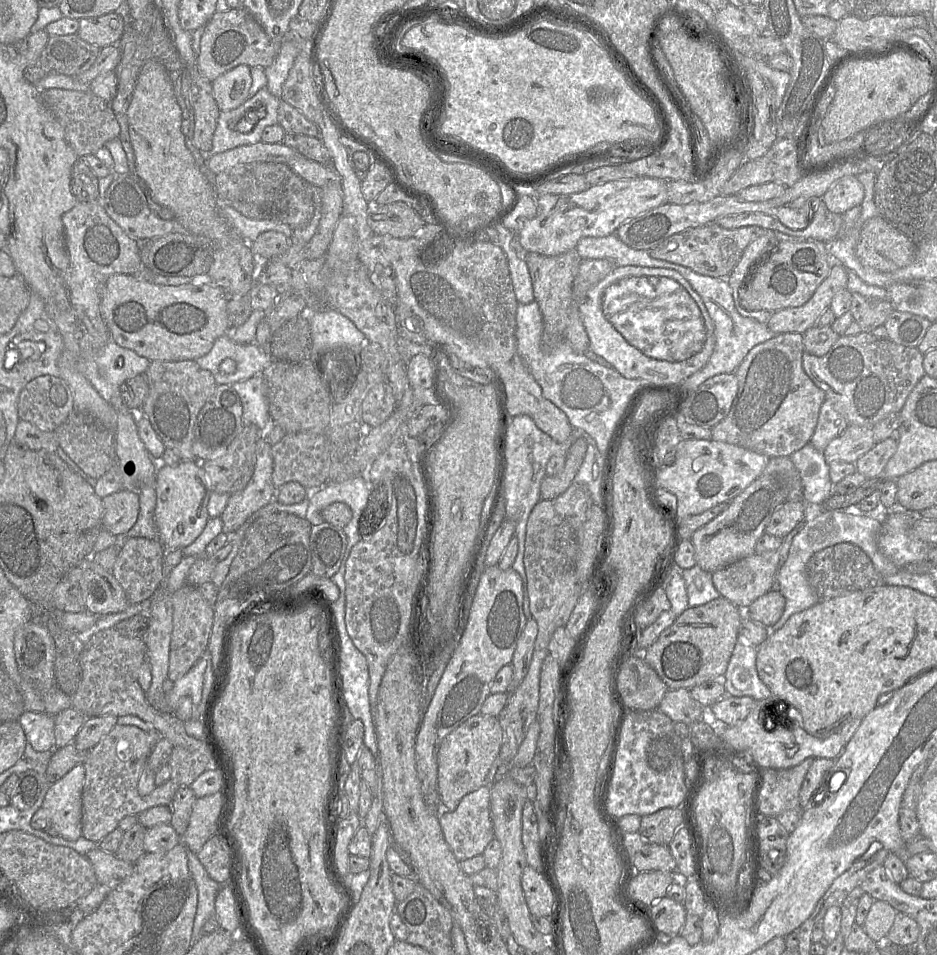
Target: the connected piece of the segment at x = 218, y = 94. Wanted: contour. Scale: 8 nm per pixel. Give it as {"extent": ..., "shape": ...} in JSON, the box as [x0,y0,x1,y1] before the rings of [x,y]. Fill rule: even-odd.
{"extent":[212,65,251,111],"shape":[[[239,65],[217,77],[212,86],[219,109],[228,111],[245,103],[251,84],[251,67],[248,65]]]}

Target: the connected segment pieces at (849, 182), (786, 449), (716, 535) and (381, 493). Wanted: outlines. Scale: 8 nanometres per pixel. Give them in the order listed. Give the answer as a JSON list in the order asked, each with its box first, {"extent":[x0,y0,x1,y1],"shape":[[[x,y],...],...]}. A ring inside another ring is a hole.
[{"extent":[822,175,864,215],"shape":[[[850,175],[837,180],[822,196],[822,201],[831,212],[842,215],[859,206],[864,194],[864,187],[857,176]]]},{"extent":[712,332,826,457],"shape":[[[788,332],[754,346],[735,371],[738,392],[728,415],[712,428],[712,440],[734,444],[768,457],[790,456],[810,442],[819,411],[826,399],[802,365],[803,334]]]},{"extent":[693,474,786,573],"shape":[[[761,474],[726,510],[693,533],[696,564],[713,573],[754,554],[756,542],[764,534],[773,512],[786,500],[785,487],[775,477]]]},{"extent":[359,484,389,539],"shape":[[[372,484],[368,502],[359,519],[361,539],[373,535],[384,523],[389,511],[387,490],[382,484]]]}]

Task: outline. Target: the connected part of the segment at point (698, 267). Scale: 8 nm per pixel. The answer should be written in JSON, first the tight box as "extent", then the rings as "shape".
{"extent":[648,223,773,279],"shape":[[[707,223],[705,225],[698,226],[695,228],[689,228],[689,229],[687,229],[681,233],[674,234],[674,235],[670,236],[669,238],[667,238],[665,241],[663,241],[661,244],[659,244],[657,247],[655,247],[651,250],[648,250],[648,252],[649,252],[650,256],[655,258],[655,259],[665,260],[665,261],[668,261],[668,262],[671,262],[674,264],[678,264],[678,265],[690,268],[691,270],[695,271],[698,274],[710,276],[710,277],[714,277],[714,278],[726,278],[727,279],[728,276],[730,275],[730,273],[732,272],[732,270],[734,269],[734,267],[739,262],[740,258],[742,257],[742,254],[743,254],[744,250],[746,249],[746,247],[753,240],[760,237],[761,235],[766,234],[769,231],[773,231],[773,230],[764,229],[764,228],[759,227],[759,226],[745,226],[745,227],[740,227],[740,228],[736,228],[736,229],[726,229],[726,228],[721,227],[717,223]]]}

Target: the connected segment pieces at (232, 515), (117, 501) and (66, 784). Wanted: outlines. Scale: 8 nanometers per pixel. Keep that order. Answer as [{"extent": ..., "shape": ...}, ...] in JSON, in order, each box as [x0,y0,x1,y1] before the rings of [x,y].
[{"extent":[221,438,277,534],"shape":[[[260,438],[256,442],[254,472],[246,487],[230,495],[221,513],[222,532],[233,534],[256,511],[277,500],[277,489],[272,481],[272,446]]]},{"extent":[102,489,140,537],"shape":[[[121,489],[102,499],[102,527],[117,537],[125,537],[137,521],[140,504],[137,490]]]},{"extent":[42,764,85,841],"shape":[[[78,764],[50,786],[42,805],[59,836],[71,841],[82,836],[84,780],[85,767],[83,764]]]}]

